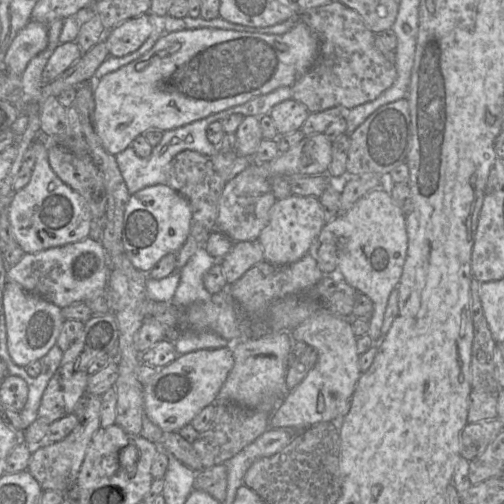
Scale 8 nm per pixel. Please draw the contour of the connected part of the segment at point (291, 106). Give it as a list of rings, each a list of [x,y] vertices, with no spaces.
[[[293,99],[276,104],[269,112],[278,135],[300,130],[309,114],[304,104]]]

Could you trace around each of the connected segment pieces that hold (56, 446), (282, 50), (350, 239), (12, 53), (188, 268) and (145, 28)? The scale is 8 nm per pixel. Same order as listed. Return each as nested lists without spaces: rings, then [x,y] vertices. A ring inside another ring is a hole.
[[[90,395],[89,404],[83,417],[78,417],[77,425],[69,435],[61,441],[50,443],[31,453],[27,471],[36,479],[43,491],[56,490],[66,495],[69,488],[76,482],[87,448],[92,437],[101,427],[101,401],[101,396]]]
[[[298,19],[288,32],[261,34],[197,28],[164,34],[147,53],[104,75],[94,83],[95,131],[104,149],[116,155],[130,147],[134,139],[149,128],[167,131],[209,115],[242,105],[280,87],[291,87],[315,63],[320,41],[309,26]]]
[[[373,189],[360,198],[345,213],[339,213],[334,219],[326,222],[317,238],[320,243],[335,242],[337,252],[337,268],[344,280],[358,292],[367,295],[373,303],[373,314],[367,333],[374,341],[381,335],[384,313],[392,290],[399,284],[408,249],[406,216],[395,204],[390,194],[384,189]]]
[[[30,20],[12,41],[4,58],[4,69],[21,76],[30,60],[48,45],[47,25]]]
[[[200,247],[179,270],[180,281],[171,303],[185,308],[197,302],[211,300],[212,294],[205,288],[203,277],[216,264],[220,264],[220,260]]]
[[[148,14],[120,22],[104,35],[109,55],[123,57],[136,51],[146,41],[151,31]]]

